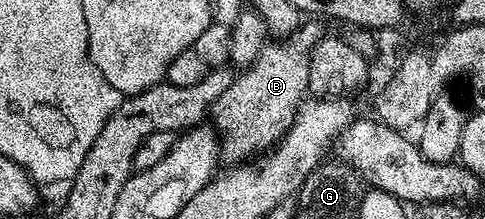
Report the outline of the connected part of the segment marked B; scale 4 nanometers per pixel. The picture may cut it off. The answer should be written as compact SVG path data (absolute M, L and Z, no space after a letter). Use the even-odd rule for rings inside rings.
M307 18L298 30L282 38L272 39L248 68L217 98L209 113L221 141L221 156L227 162L243 162L264 150L270 150L291 129L295 116L305 103L309 86L311 51L325 38L318 19Z

